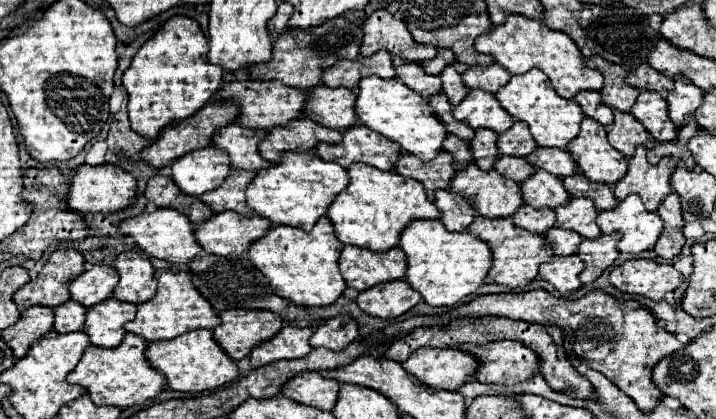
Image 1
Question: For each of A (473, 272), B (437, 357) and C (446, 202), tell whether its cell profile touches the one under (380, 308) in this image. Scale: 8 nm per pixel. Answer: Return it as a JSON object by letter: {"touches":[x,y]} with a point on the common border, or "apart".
{"A":{"touches":[413,288]},"B":"apart","C":"apart"}

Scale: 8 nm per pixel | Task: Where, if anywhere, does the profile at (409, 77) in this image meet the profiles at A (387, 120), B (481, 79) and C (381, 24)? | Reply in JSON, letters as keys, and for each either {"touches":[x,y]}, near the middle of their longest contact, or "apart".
{"A":{"touches":[411,88]},"B":"apart","C":{"touches":[405,58]}}

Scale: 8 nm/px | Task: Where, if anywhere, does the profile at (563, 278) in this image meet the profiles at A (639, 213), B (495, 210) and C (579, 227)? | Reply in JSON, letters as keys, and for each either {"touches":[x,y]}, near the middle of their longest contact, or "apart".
{"A":"apart","B":"apart","C":"apart"}

